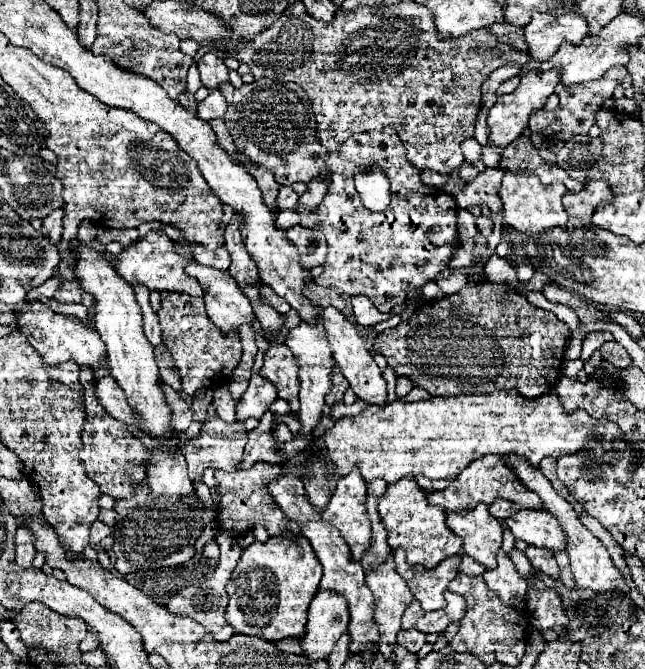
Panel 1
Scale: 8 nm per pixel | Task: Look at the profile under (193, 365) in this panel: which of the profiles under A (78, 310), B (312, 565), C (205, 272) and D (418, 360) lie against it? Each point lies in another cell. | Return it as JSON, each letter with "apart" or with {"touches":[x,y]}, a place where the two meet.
{"A":"apart","B":"apart","C":{"touches":[213,322]},"D":"apart"}

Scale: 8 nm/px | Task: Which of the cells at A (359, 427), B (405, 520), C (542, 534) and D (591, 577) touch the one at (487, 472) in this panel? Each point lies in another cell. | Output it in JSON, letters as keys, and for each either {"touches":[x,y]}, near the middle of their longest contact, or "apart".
{"A":{"touches":[473,460]},"B":{"touches":[434,504]},"C":{"touches":[531,508]},"D":{"touches":[521,481]}}

